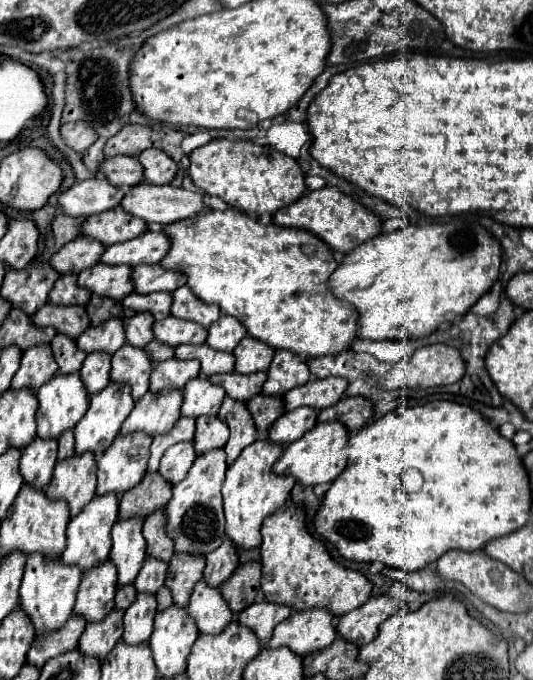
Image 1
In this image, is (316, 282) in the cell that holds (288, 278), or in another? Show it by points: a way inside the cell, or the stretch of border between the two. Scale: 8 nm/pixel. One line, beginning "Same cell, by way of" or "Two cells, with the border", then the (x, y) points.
Same cell, by way of (313, 286)

